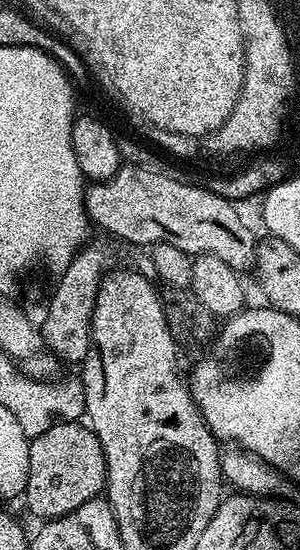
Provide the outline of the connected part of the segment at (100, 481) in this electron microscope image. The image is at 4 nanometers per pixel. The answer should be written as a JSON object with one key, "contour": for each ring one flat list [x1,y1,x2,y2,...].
{"contour":[[82,421,63,422,30,439,27,506,39,520,60,518,73,508,100,497,107,484,107,465,101,440]]}

